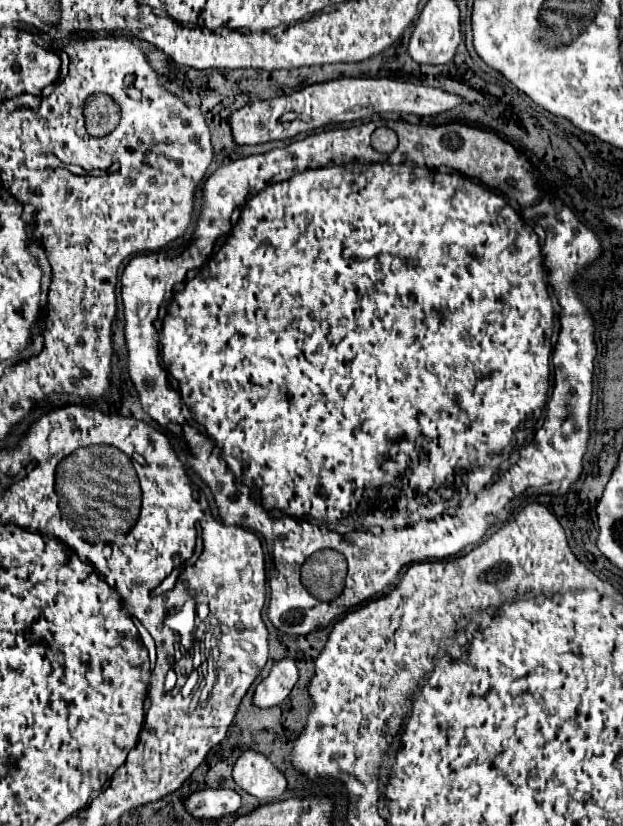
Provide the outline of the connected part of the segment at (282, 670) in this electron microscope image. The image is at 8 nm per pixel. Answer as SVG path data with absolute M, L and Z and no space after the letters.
M284 658L274 664L270 674L256 686L254 704L258 708L272 708L284 702L298 680L298 668L292 658Z

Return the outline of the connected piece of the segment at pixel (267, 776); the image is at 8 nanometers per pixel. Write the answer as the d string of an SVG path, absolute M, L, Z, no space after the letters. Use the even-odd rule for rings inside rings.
M246 750L232 768L234 782L260 800L276 800L286 790L284 774L260 752Z

